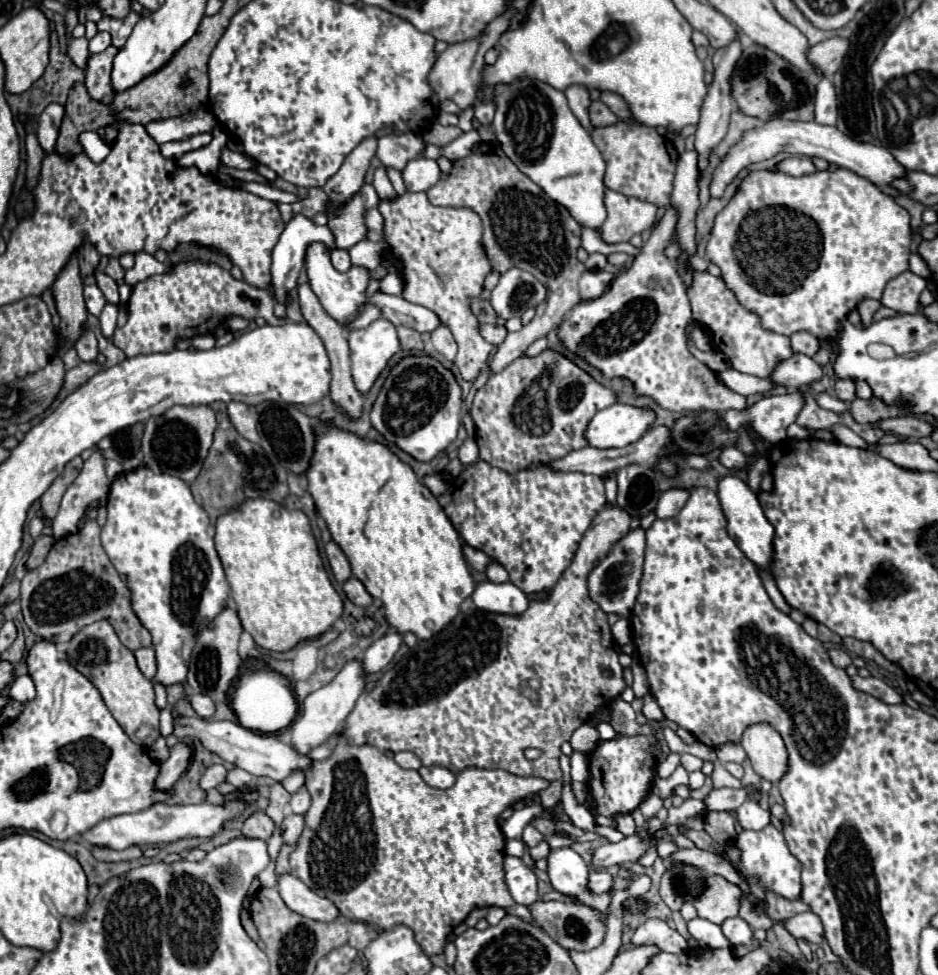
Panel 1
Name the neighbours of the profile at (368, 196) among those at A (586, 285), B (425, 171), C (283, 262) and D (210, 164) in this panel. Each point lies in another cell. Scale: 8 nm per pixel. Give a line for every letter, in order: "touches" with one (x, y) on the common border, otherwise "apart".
A: apart
B: apart
C: touches (333, 235)
D: apart

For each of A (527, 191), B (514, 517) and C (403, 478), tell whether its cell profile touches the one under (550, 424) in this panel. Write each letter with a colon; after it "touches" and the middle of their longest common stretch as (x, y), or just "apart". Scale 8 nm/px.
A: touches (506, 365)
B: touches (501, 468)
C: apart

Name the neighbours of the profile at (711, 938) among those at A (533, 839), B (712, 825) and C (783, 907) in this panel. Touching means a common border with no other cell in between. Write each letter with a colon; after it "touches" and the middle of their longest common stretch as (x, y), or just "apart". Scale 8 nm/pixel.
A: apart
B: apart
C: apart

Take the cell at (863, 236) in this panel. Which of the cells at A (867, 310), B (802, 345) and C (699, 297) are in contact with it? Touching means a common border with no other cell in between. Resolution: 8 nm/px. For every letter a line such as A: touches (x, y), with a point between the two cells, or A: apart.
A: touches (865, 300)
B: touches (808, 332)
C: touches (750, 310)

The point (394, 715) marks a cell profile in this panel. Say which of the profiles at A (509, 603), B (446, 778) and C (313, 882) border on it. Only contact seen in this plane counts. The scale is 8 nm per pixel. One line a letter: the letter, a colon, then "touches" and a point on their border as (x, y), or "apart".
A: touches (504, 614)
B: touches (440, 766)
C: touches (504, 770)

